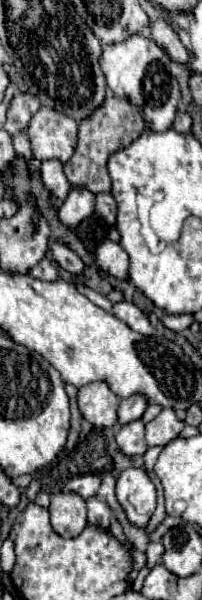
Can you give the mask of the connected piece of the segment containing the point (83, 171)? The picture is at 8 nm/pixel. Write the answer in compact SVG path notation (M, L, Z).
M106 97L106 101L88 117L80 123L78 127L78 147L74 155L70 157L68 163L64 163L64 173L72 185L84 185L84 189L92 193L102 193L110 191L112 181L106 169L108 157L124 147L128 147L136 137L140 137L144 127L142 111L136 109L134 105L126 103L124 99L118 97Z

